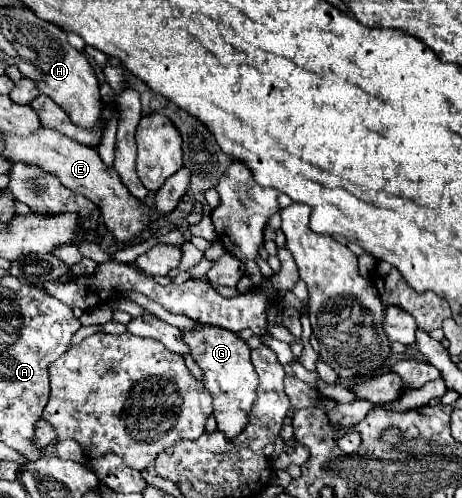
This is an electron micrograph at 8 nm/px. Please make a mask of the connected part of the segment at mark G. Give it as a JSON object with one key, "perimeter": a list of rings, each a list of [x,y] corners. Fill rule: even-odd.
{"perimeter":[[[203,326],[195,330],[183,330],[185,344],[197,366],[203,372],[203,386],[213,396],[213,414],[217,420],[217,428],[227,436],[235,438],[247,426],[247,410],[257,400],[257,372],[251,364],[251,348],[239,334],[219,328],[219,326]]]}

